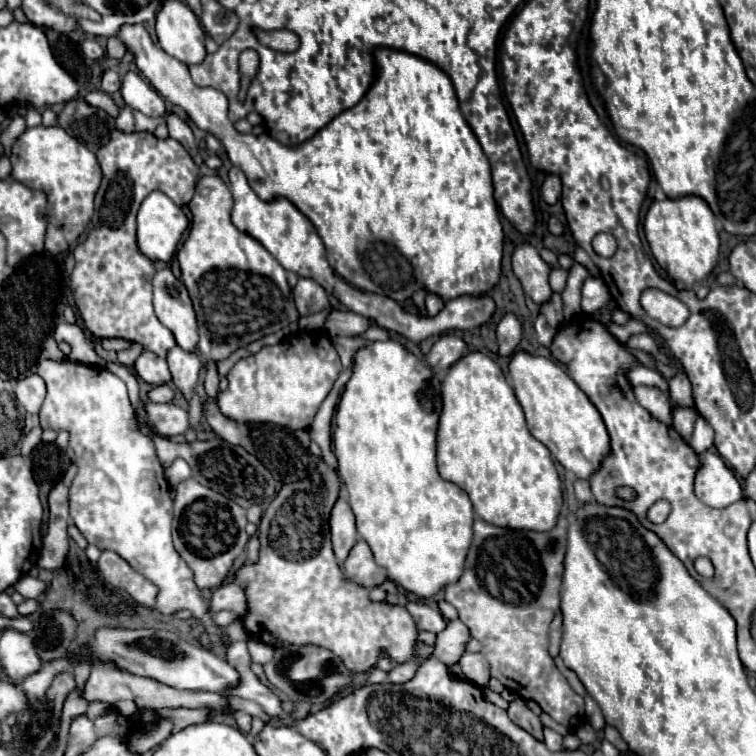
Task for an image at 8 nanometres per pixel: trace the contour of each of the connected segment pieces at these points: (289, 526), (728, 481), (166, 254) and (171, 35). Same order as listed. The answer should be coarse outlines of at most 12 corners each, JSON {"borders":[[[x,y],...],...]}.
{"borders":[[[340,479],[290,483],[234,573],[252,639],[322,645],[354,673],[416,659],[404,607],[346,579]],[[698,453],[694,491],[722,509],[744,497],[718,453]],[[162,191],[136,217],[138,251],[168,263],[188,219]],[[180,1],[156,15],[160,47],[186,65],[204,61],[198,17]]]}

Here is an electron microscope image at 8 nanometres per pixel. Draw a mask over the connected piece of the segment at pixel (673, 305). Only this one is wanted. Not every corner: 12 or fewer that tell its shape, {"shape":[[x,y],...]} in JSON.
{"shape":[[646,289],[640,303],[650,317],[670,327],[690,311],[660,289]]}

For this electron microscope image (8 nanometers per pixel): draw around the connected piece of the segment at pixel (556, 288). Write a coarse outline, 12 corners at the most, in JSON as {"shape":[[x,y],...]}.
{"shape":[[552,269],[549,283],[554,292],[562,292],[568,272]]}

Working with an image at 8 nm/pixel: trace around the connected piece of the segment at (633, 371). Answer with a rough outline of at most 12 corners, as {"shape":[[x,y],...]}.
{"shape":[[630,367],[626,377],[632,385],[654,385],[668,393],[668,383],[658,371]]}

